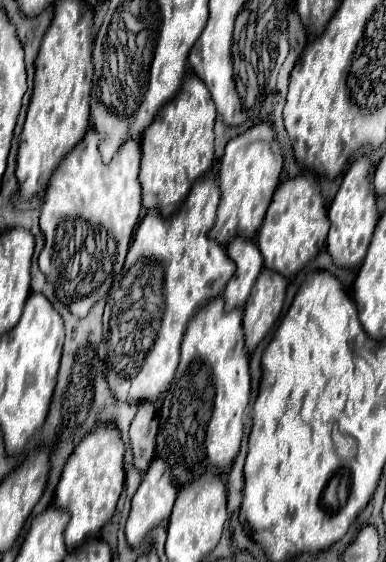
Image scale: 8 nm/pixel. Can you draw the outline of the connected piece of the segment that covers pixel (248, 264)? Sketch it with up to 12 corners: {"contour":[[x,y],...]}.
{"contour":[[256,241],[226,245],[236,273],[228,281],[228,309],[242,307],[264,267]]}

